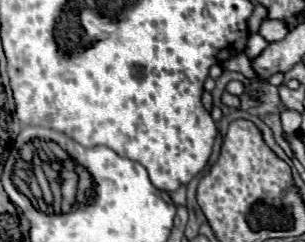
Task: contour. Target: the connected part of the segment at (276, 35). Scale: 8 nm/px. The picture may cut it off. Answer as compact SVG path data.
M270 19L270 21L262 23L262 29L260 29L260 35L266 41L280 41L286 37L286 33L288 33L288 25L280 19Z

